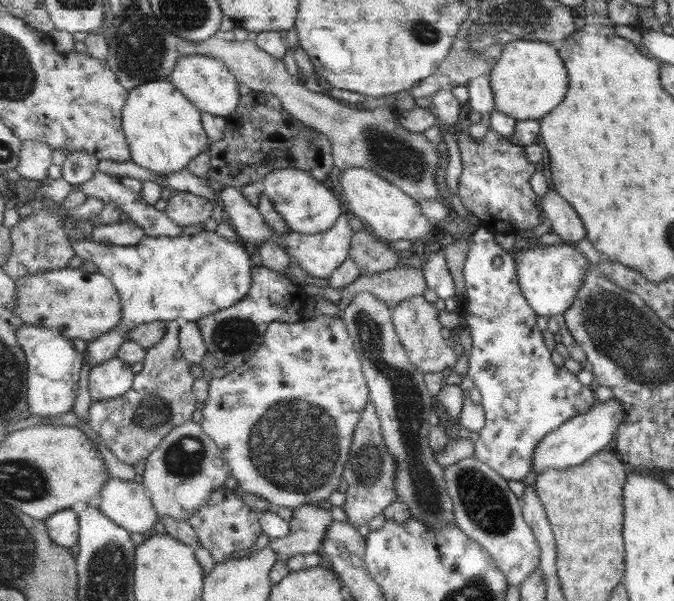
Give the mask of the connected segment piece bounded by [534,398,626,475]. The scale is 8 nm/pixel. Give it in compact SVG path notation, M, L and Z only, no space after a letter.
M615 398L604 403L596 402L588 413L572 418L571 421L560 425L558 429L551 430L542 441L535 452L534 470L538 475L548 468L562 470L568 466L582 465L588 458L594 457L596 453L610 449L614 442L615 432L620 423L626 418L624 405Z

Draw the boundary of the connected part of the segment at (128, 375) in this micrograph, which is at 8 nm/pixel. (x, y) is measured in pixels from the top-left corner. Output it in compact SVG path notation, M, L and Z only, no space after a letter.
M119 357L91 370L89 391L93 401L108 401L123 397L135 386L136 374L132 365Z

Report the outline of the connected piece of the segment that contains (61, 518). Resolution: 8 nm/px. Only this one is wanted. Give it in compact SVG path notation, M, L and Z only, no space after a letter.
M66 509L52 515L47 520L50 535L60 546L72 548L81 539L81 524L79 514L73 509Z

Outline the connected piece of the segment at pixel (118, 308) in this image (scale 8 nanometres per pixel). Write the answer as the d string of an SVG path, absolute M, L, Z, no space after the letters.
M58 269L40 271L38 274L21 278L17 282L17 309L15 313L24 319L24 322L45 326L57 330L70 339L82 339L88 344L98 341L104 334L108 334L117 328L125 315L123 298L121 297L115 282L102 273L84 272L83 269Z

